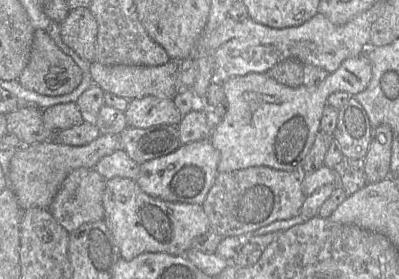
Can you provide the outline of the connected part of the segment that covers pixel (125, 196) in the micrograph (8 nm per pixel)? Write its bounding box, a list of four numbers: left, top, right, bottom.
[102,177,210,261]

